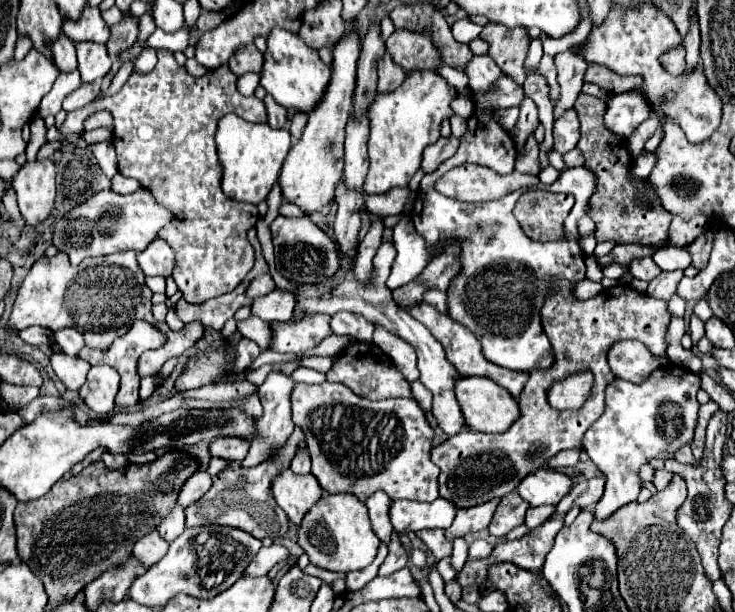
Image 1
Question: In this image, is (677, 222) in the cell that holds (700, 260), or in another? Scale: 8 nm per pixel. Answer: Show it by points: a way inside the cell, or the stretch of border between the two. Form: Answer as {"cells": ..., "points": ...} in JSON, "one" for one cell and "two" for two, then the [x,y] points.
{"cells":"two","points":[[684,248],[685,246],[691,244],[691,242],[693,242],[695,238],[698,238],[701,234],[706,233],[708,229]]}

